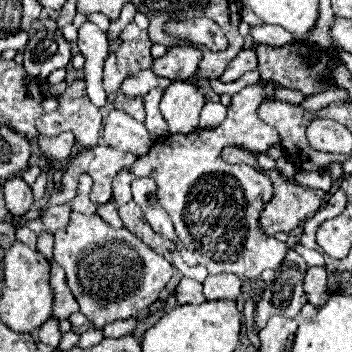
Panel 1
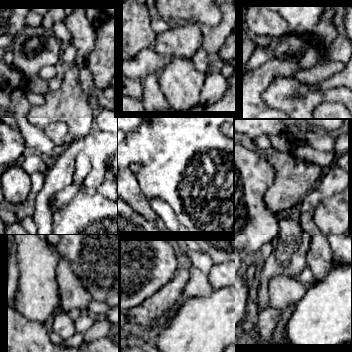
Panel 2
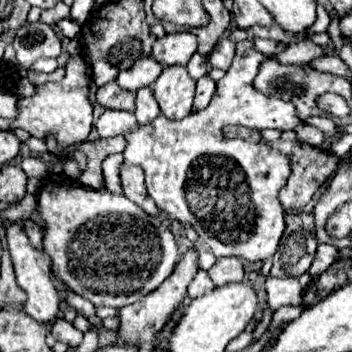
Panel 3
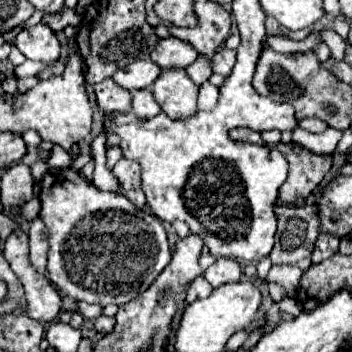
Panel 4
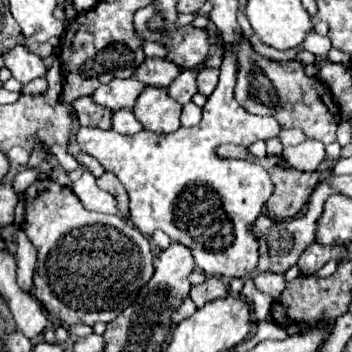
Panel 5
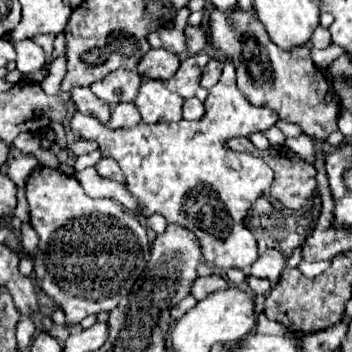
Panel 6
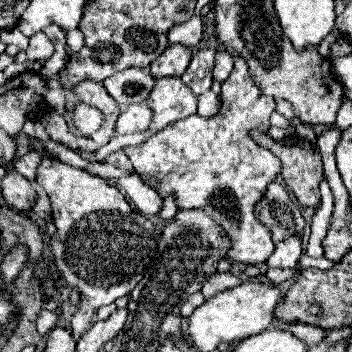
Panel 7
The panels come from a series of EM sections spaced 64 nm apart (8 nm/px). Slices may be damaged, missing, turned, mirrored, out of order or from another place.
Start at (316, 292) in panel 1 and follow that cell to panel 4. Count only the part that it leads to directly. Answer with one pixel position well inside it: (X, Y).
(326, 245)

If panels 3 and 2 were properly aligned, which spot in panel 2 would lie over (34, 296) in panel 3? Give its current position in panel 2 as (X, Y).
(37, 297)

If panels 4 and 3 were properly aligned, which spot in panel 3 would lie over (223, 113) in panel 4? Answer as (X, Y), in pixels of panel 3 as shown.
(217, 111)

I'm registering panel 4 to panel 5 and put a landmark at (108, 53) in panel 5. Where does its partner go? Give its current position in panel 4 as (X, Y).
(124, 36)

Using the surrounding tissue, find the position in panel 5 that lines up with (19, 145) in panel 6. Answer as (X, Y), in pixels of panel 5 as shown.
(17, 157)

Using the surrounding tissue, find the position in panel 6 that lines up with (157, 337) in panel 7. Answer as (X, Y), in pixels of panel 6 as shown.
(146, 347)

